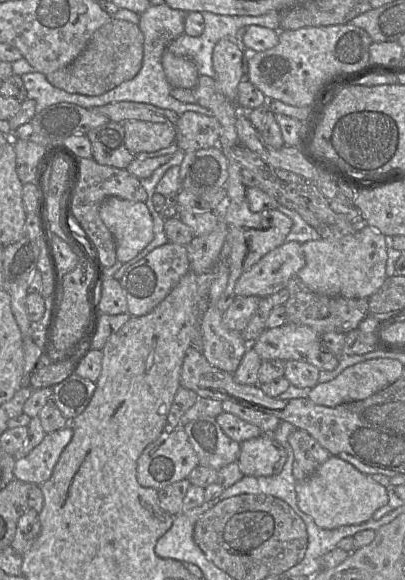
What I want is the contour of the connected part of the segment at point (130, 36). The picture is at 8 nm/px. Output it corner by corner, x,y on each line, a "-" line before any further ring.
112,17
94,32
85,49
73,62
48,73
46,79
68,93
98,96
133,79
141,69
143,52
144,36
139,26

